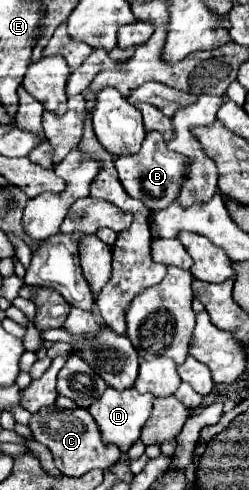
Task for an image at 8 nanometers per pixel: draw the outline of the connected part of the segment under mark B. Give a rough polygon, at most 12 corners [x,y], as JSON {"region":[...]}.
{"region":[[148,132],[114,164],[124,190],[150,210],[178,198],[184,154]]}

